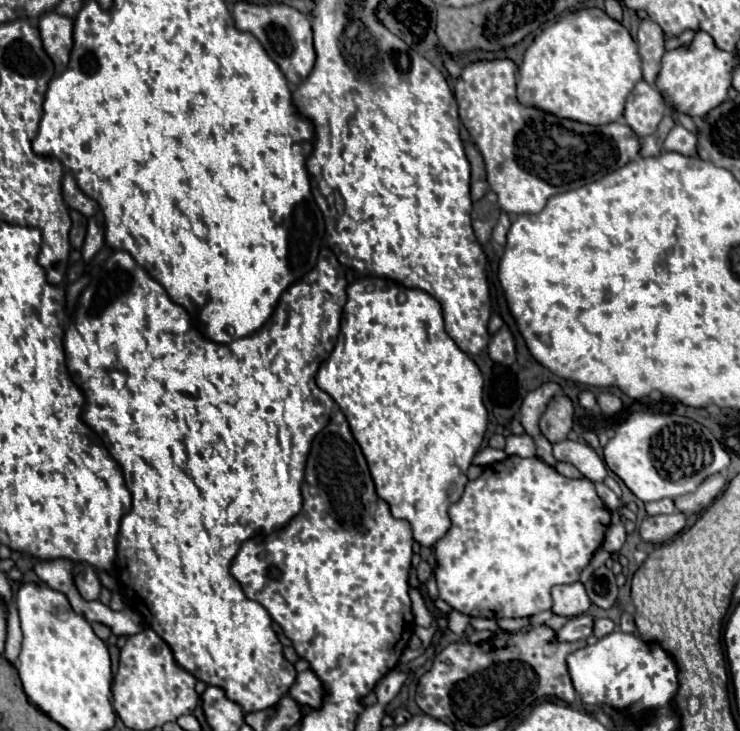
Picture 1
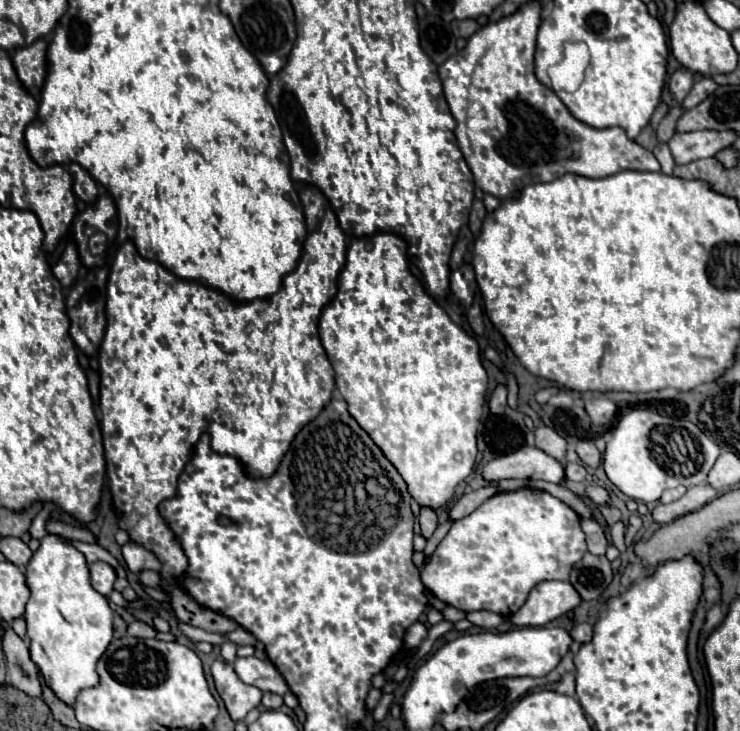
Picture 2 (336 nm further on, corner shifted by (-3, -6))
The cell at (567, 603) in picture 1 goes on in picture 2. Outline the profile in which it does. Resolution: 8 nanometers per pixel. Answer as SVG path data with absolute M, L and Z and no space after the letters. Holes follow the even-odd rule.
M543 581L535 585L525 601L525 605L511 615L513 625L541 627L553 619L579 607L581 599L575 587L567 581Z

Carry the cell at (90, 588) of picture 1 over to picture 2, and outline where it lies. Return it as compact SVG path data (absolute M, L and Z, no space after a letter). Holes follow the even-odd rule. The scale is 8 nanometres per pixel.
M103 561L91 563L89 565L89 571L91 571L91 585L93 585L93 589L107 597L113 591L115 571L107 563L103 563Z

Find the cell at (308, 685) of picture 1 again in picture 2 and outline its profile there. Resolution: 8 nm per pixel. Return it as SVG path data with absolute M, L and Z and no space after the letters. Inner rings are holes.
M237 657L233 667L235 667L235 673L239 675L239 679L247 685L259 687L261 691L269 691L269 693L275 693L281 697L289 691L285 679L271 663L265 663L257 657L245 657L245 659Z

